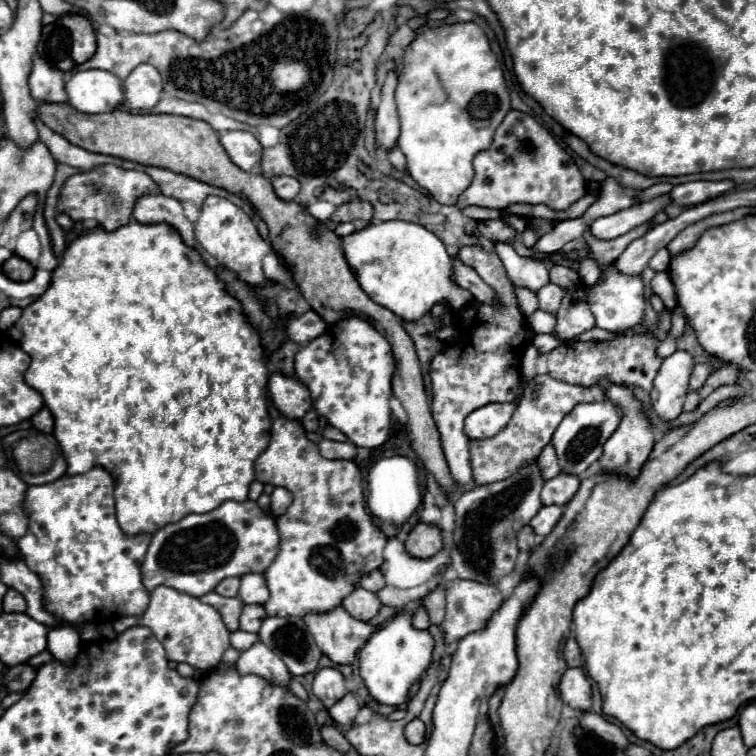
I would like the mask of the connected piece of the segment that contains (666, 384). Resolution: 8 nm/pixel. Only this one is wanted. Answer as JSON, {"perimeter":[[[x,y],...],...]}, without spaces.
{"perimeter":[[[676,350],[664,358],[662,368],[654,380],[650,402],[662,420],[674,420],[682,412],[688,394],[688,380],[694,370],[694,358],[686,350]]]}

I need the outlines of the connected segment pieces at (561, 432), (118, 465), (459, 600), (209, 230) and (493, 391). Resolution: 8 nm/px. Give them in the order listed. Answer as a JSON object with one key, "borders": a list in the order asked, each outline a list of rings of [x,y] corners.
{"borders":[[[[608,398],[592,404],[578,404],[570,414],[566,414],[552,436],[552,446],[556,450],[562,472],[580,476],[592,462],[596,462],[602,456],[602,446],[618,428],[618,424],[620,424],[620,410]]],[[[132,220],[114,232],[108,232],[102,226],[84,232],[66,246],[60,264],[52,270],[52,282],[48,290],[24,308],[16,326],[22,330],[20,348],[32,360],[26,372],[26,382],[42,394],[44,404],[54,416],[54,436],[68,462],[66,474],[84,474],[94,466],[106,468],[116,480],[116,518],[126,534],[156,532],[164,524],[176,522],[190,512],[210,512],[224,500],[244,502],[248,498],[248,486],[254,480],[256,456],[264,452],[270,440],[272,422],[266,400],[270,368],[266,364],[260,334],[248,322],[240,302],[226,290],[226,284],[218,278],[214,268],[206,264],[202,254],[196,248],[186,246],[182,236],[170,224],[140,224]]],[[[456,580],[452,586],[446,588],[446,618],[442,622],[442,630],[446,634],[446,642],[456,642],[472,632],[484,630],[492,614],[502,606],[504,596],[496,586],[480,584],[474,580]]],[[[208,196],[208,200],[202,204],[202,216],[194,228],[194,236],[204,254],[208,254],[216,266],[238,274],[248,286],[256,288],[268,282],[262,272],[262,258],[272,252],[272,246],[258,234],[252,218],[232,202],[220,196]]],[[[464,246],[460,248],[458,258],[464,260],[464,264],[472,266],[496,294],[496,304],[482,304],[472,300],[472,304],[462,310],[452,310],[448,304],[436,304],[430,310],[430,316],[436,320],[436,328],[444,326],[446,308],[450,310],[450,318],[458,320],[458,338],[444,344],[444,348],[430,360],[430,382],[432,416],[442,438],[442,450],[450,466],[452,478],[460,486],[460,492],[464,492],[472,484],[468,452],[470,438],[464,434],[464,418],[484,404],[512,402],[516,398],[520,384],[522,354],[528,348],[532,334],[528,330],[524,314],[518,310],[514,286],[506,276],[498,254],[482,246]]]]}

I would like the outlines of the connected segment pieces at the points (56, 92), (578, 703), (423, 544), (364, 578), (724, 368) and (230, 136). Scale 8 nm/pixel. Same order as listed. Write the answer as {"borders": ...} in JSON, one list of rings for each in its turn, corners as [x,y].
{"borders":[[[[42,58],[34,60],[28,84],[30,84],[30,96],[38,104],[44,104],[44,102],[64,104],[68,100],[64,92],[64,72],[50,68],[50,64]]],[[[568,668],[560,680],[560,696],[564,704],[578,712],[592,708],[592,686],[582,668]]],[[[420,522],[408,534],[404,548],[410,556],[422,558],[422,560],[432,558],[436,552],[442,550],[442,532],[436,526]]],[[[372,570],[372,572],[366,572],[360,576],[360,588],[366,588],[366,590],[372,590],[372,592],[378,592],[380,588],[384,588],[384,578],[380,576],[380,570]]],[[[724,362],[722,366],[718,366],[712,376],[706,380],[706,384],[702,386],[702,398],[706,398],[710,392],[714,392],[716,388],[724,386],[724,384],[734,384],[740,376],[742,368],[738,364],[730,364],[730,362]]],[[[244,130],[220,132],[220,142],[236,166],[246,172],[258,168],[262,160],[262,146],[254,134]]]]}

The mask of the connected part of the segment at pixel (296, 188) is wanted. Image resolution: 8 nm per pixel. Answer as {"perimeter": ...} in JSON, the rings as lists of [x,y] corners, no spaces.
{"perimeter":[[[276,176],[272,180],[272,186],[274,186],[274,192],[282,198],[282,200],[294,200],[296,194],[300,192],[300,184],[296,178],[292,176]]]}

